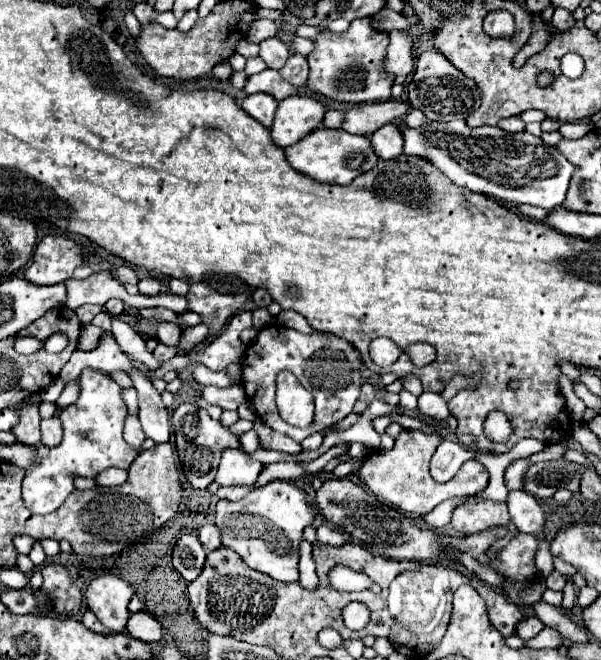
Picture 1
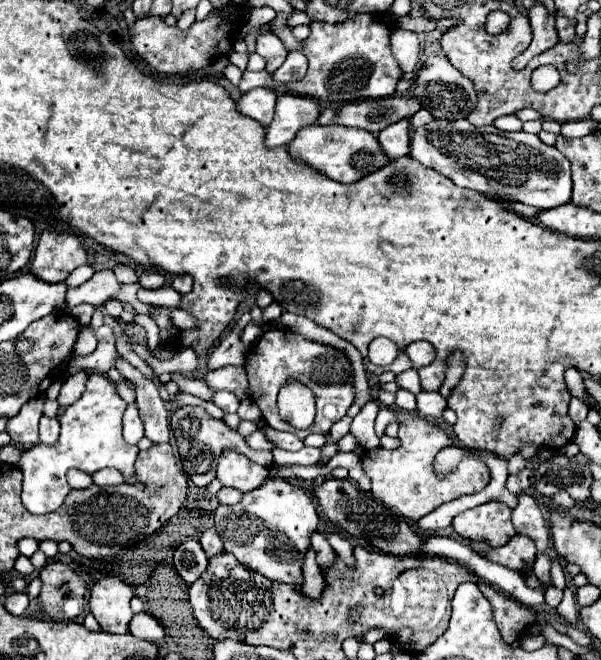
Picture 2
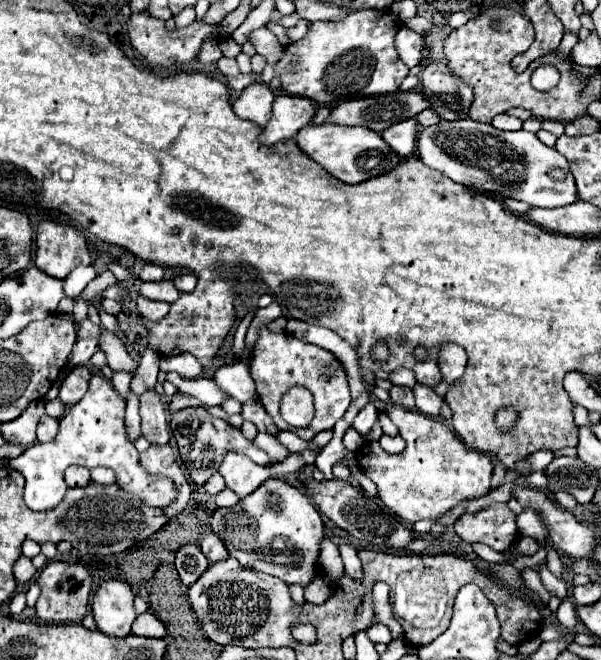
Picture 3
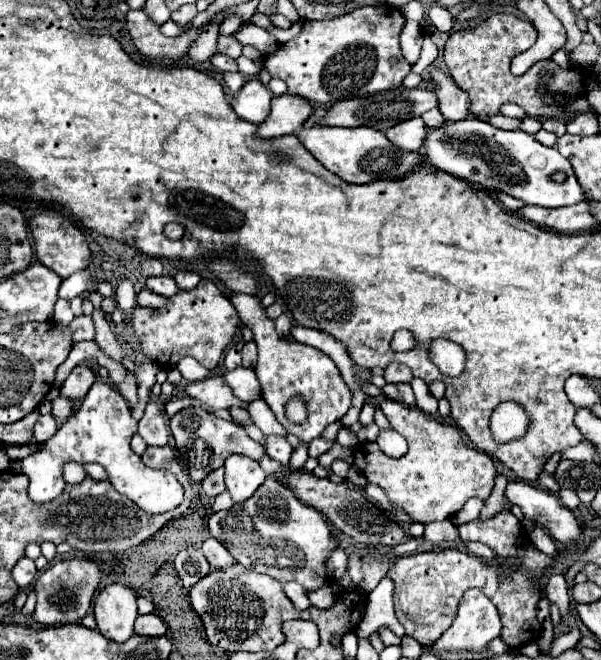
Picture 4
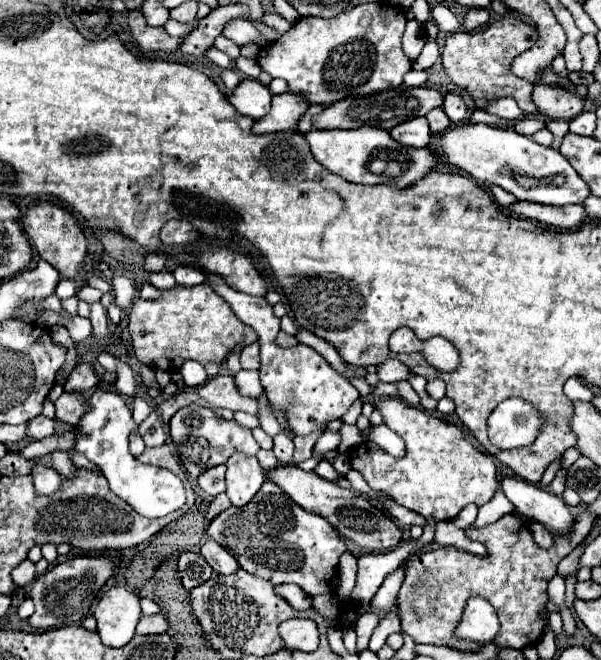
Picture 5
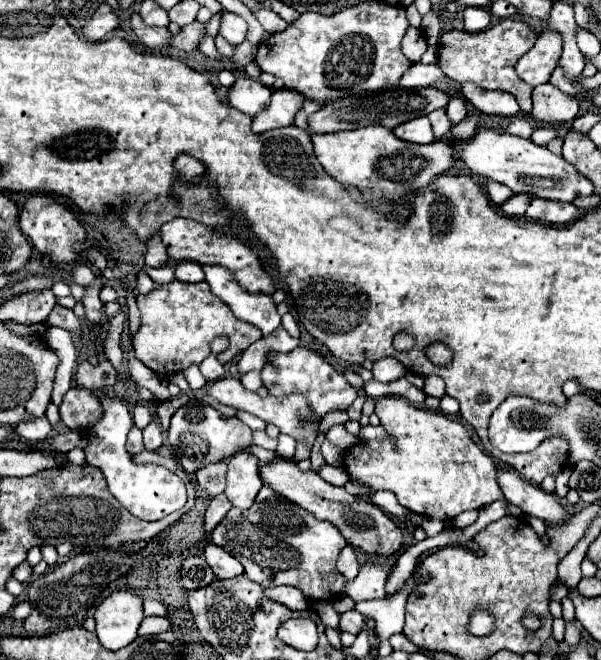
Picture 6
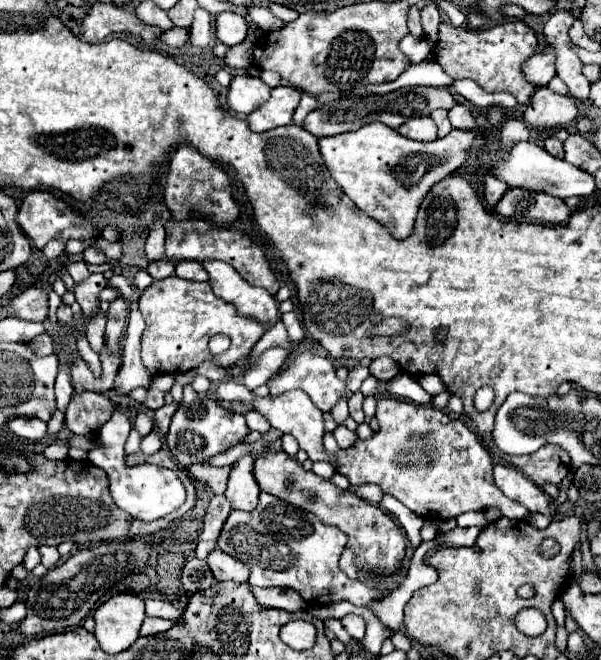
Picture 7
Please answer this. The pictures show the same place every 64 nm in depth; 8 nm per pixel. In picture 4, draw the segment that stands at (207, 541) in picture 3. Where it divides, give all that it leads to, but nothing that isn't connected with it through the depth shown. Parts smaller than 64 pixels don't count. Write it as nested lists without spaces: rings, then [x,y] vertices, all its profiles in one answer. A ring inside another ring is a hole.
[[[208,538],[202,544],[202,554],[206,556],[206,560],[210,562],[212,570],[216,568],[226,568],[230,566],[234,560],[230,556],[230,552],[224,548],[224,544],[220,544],[216,538]]]

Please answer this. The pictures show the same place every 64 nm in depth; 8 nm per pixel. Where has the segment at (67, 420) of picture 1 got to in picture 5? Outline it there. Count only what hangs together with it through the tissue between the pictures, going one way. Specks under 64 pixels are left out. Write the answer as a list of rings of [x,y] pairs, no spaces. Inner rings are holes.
[[[98,386],[88,398],[86,414],[80,418],[76,426],[68,428],[68,432],[74,434],[74,444],[68,450],[68,456],[84,454],[90,462],[94,462],[102,470],[114,494],[126,500],[142,516],[160,518],[184,506],[186,502],[184,486],[180,478],[170,470],[158,466],[146,466],[132,456],[128,448],[128,436],[134,430],[138,430],[138,424],[132,420],[132,410],[128,408],[126,400],[120,394]],[[34,460],[30,476],[34,478],[34,490],[38,496],[50,496],[62,484],[62,476],[52,466],[46,466],[44,460]]]

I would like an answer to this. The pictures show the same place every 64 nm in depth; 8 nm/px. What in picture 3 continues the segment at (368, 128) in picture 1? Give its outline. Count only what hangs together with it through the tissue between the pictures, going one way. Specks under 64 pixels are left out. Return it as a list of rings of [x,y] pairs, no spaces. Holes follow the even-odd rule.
[[[394,92],[376,98],[358,98],[346,100],[338,104],[328,116],[330,124],[344,126],[364,126],[374,132],[382,132],[384,128],[414,118],[418,112],[430,108],[420,92]]]

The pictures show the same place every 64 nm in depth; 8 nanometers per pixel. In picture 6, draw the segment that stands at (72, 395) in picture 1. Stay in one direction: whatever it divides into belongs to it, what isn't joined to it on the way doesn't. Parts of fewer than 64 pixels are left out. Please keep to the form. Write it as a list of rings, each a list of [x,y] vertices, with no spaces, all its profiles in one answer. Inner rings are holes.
[[[84,360],[78,364],[76,386],[80,386],[80,388],[100,390],[106,386],[114,386],[116,380],[118,380],[118,376],[116,376],[116,370],[112,368],[110,362],[100,362],[98,366],[92,366]]]

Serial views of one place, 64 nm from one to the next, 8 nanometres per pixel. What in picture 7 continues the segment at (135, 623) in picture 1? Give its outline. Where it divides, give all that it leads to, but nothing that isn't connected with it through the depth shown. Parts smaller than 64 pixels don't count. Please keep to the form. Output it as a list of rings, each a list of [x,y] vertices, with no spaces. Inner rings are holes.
[[[146,618],[142,628],[140,628],[140,636],[152,636],[152,634],[160,634],[160,632],[166,632],[174,626],[172,620],[166,620],[166,618]]]

